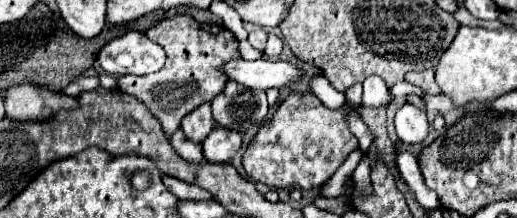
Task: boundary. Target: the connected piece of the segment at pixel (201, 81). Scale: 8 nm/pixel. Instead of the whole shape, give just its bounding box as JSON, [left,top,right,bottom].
[116,16,236,136]

